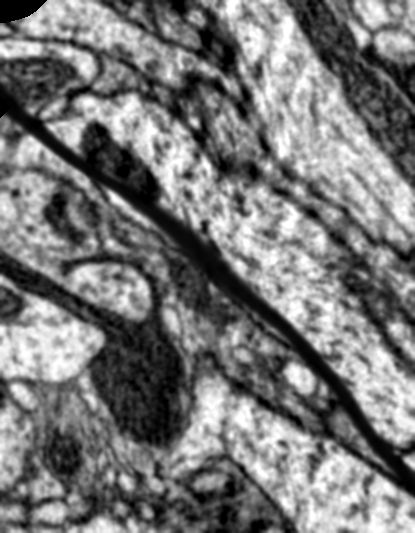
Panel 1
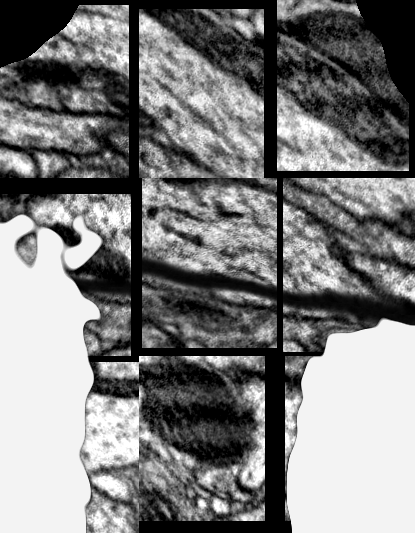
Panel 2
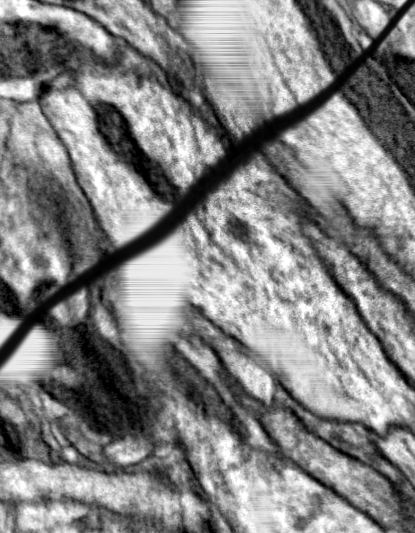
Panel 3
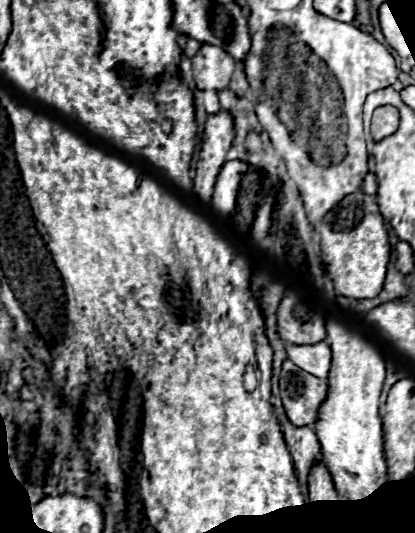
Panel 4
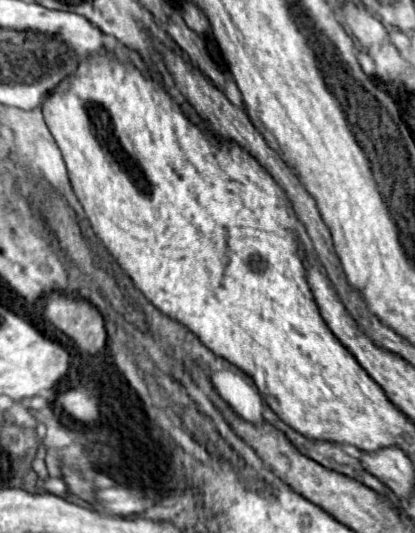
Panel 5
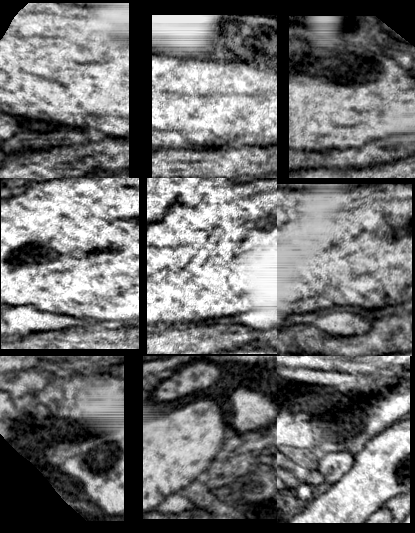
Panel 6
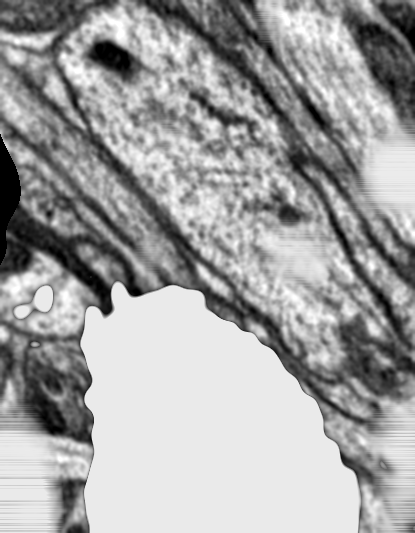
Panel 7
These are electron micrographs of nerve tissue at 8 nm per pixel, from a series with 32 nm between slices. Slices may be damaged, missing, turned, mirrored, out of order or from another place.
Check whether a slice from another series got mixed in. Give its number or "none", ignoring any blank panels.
4

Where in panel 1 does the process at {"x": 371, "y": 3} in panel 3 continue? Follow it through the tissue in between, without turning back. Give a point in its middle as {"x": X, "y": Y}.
{"x": 372, "y": 12}

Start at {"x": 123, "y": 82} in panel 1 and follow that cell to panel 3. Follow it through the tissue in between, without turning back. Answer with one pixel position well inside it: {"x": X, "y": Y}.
{"x": 133, "y": 62}

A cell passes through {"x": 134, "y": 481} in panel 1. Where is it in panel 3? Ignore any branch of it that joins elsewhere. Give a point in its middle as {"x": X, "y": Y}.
{"x": 70, "y": 453}

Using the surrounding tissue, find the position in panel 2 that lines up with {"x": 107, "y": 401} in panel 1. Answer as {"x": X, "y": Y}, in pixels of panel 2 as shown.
{"x": 171, "y": 443}

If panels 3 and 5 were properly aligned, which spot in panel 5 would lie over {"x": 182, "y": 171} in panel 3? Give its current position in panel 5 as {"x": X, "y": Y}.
{"x": 160, "y": 166}

